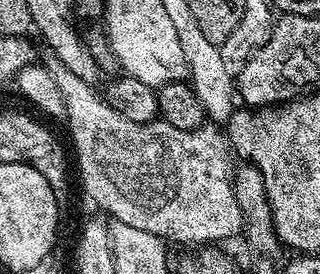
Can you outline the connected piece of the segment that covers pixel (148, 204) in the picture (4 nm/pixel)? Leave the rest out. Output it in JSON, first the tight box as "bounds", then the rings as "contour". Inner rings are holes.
{"bounds":[45,59,243,245],"contour":[[[54,59],[48,61],[48,65],[45,66],[46,72],[51,73],[57,83],[57,91],[61,91],[61,95],[63,96],[65,122],[67,121],[67,129],[71,132],[71,145],[75,148],[75,157],[79,160],[79,177],[83,180],[83,189],[108,213],[108,218],[126,223],[129,227],[140,228],[141,231],[155,234],[158,237],[166,239],[168,242],[174,243],[175,241],[185,245],[221,241],[228,235],[229,231],[238,230],[238,227],[242,226],[243,215],[233,194],[234,186],[229,179],[227,182],[227,161],[223,158],[223,141],[221,138],[215,137],[214,133],[207,129],[209,127],[181,131],[177,127],[170,125],[168,121],[162,119],[156,119],[146,125],[133,123],[133,119],[125,119],[121,116],[114,107],[107,104],[106,100],[100,94],[98,97],[91,90],[92,86],[88,82],[77,79],[77,75],[73,75],[73,71],[69,71],[69,67],[65,67],[62,63]],[[223,201],[231,201],[231,217],[223,217]]]}

